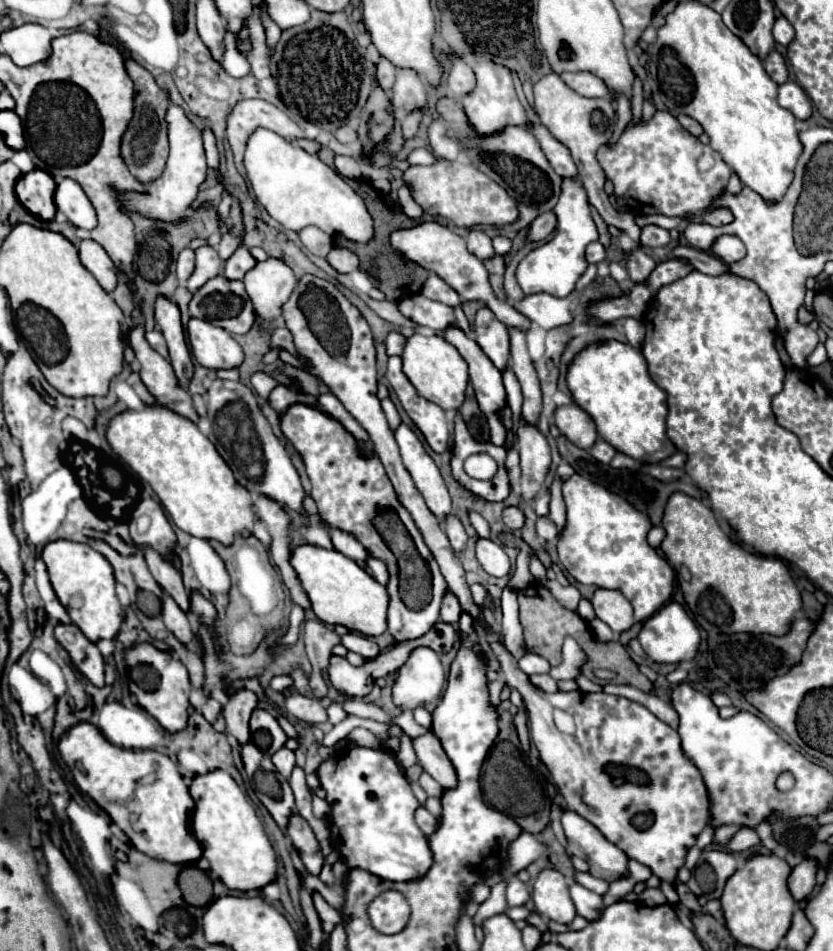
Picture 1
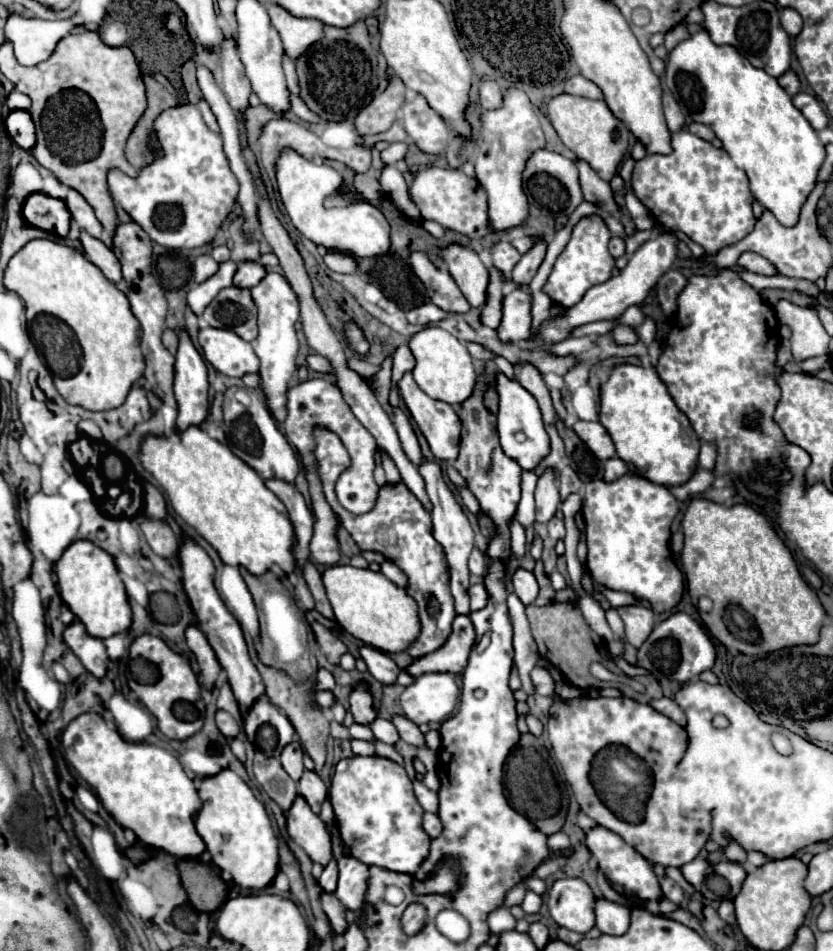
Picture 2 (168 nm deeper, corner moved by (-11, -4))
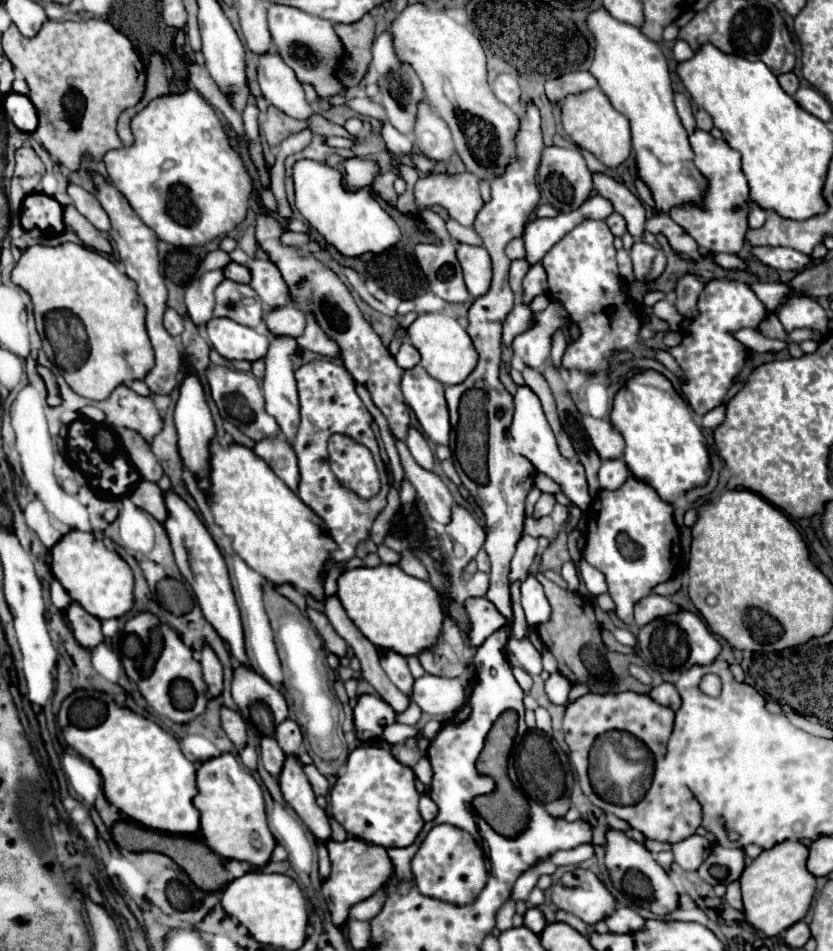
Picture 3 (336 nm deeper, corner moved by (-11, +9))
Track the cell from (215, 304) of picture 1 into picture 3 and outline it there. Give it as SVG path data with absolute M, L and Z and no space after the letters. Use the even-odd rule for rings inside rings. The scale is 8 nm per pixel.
M222 280L216 288L214 316L226 316L238 324L256 328L262 324L262 302L248 284Z

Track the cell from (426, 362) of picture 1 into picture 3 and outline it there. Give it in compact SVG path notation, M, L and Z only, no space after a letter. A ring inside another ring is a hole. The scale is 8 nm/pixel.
M420 314L408 328L410 344L420 352L422 368L438 382L452 386L464 382L476 368L478 354L472 346L468 332L458 324L456 318L448 314Z

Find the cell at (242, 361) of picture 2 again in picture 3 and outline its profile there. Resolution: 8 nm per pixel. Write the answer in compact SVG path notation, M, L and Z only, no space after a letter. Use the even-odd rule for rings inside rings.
M212 318L206 324L212 348L226 360L260 360L268 350L268 336L260 330L232 322L230 318Z

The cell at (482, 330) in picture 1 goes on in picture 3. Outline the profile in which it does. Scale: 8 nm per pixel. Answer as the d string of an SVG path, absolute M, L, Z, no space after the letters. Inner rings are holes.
M534 264L522 280L520 300L522 300L522 304L530 306L530 302L540 294L546 294L546 274L544 274L542 264Z

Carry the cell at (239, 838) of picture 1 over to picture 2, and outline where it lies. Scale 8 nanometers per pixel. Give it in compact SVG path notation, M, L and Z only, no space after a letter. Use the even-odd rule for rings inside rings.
M222 769L218 775L202 779L198 793L202 809L196 819L196 829L212 861L222 870L222 879L227 883L234 880L243 889L264 889L278 871L278 839L264 805L232 769Z

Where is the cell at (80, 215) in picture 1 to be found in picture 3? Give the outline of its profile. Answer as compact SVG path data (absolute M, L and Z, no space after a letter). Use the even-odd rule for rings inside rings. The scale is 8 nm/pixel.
M68 184L68 196L74 200L74 206L78 208L78 212L82 216L86 216L100 232L108 232L110 230L110 222L108 216L104 214L100 202L96 200L96 196L92 196L90 192L86 192L84 188L76 186L76 184Z

